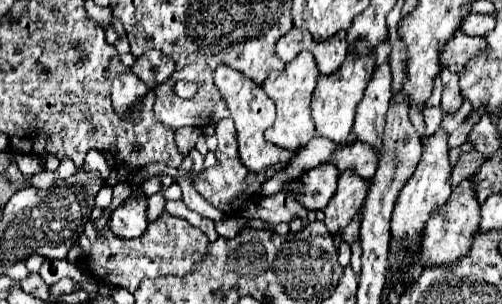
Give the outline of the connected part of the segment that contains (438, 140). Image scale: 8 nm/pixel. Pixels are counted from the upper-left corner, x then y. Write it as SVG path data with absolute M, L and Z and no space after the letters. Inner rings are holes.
M438 130L434 136L430 136L424 146L422 146L422 158L414 170L414 174L410 176L410 180L404 184L400 196L398 196L398 202L396 202L396 208L392 212L392 248L390 248L390 254L388 254L388 260L390 262L408 262L406 256L410 256L408 252L404 252L400 246L402 244L408 244L408 246L414 246L420 236L418 232L422 232L424 228L424 222L428 222L432 210L436 206L442 206L448 202L450 198L450 184L448 184L448 178L450 178L450 158L448 158L448 134L444 130Z

